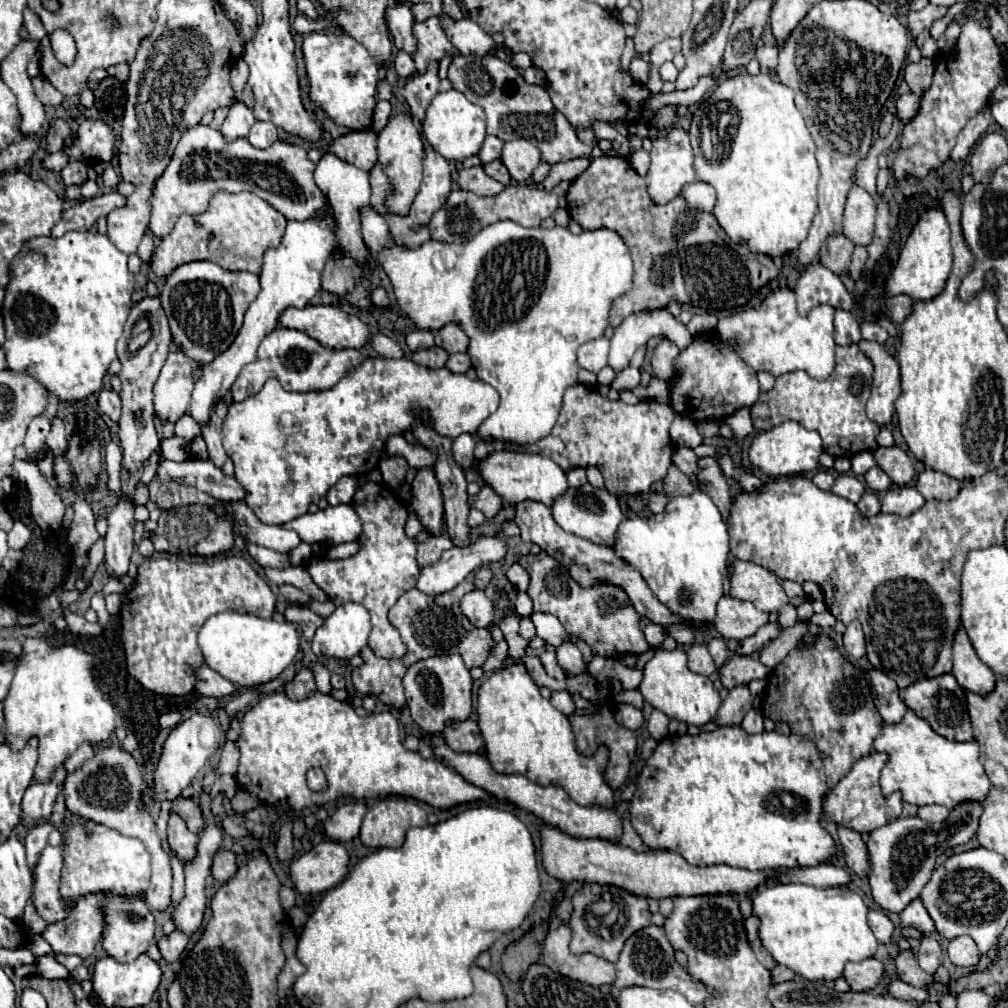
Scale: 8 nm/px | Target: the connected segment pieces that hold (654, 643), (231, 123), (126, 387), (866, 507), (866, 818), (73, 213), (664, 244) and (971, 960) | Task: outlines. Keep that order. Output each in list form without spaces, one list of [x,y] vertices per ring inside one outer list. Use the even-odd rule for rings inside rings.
[[[646,623],[644,635],[646,635],[646,641],[650,643],[650,647],[660,647],[664,637],[666,637],[666,631],[664,631],[664,627],[660,627],[656,623]]]
[[[236,101],[230,107],[228,117],[222,123],[222,133],[226,139],[236,139],[236,137],[246,137],[252,123],[256,121],[254,109],[248,107],[244,101]]]
[[[144,297],[138,305],[132,307],[128,321],[124,325],[124,333],[122,339],[118,341],[118,359],[122,363],[122,371],[120,371],[120,381],[122,381],[122,391],[120,391],[120,399],[122,399],[122,417],[118,421],[118,437],[120,437],[120,445],[122,445],[122,469],[128,473],[136,473],[138,469],[142,469],[144,461],[148,459],[148,455],[152,451],[156,451],[160,447],[160,437],[154,429],[154,397],[152,397],[152,389],[156,383],[156,377],[160,375],[160,369],[164,365],[164,361],[168,359],[170,353],[170,329],[168,329],[168,321],[164,315],[164,309],[160,305],[160,299],[152,299],[152,297]],[[146,317],[152,325],[152,337],[150,341],[136,353],[130,355],[126,351],[128,345],[128,337],[132,333],[132,327],[138,319]]]
[[[866,491],[864,497],[860,497],[860,501],[858,501],[856,505],[858,505],[858,509],[860,509],[864,515],[868,515],[868,517],[880,513],[880,501],[878,501],[876,493],[872,493],[872,491]]]
[[[870,753],[860,761],[856,761],[850,773],[824,795],[822,809],[824,809],[826,821],[832,821],[836,825],[848,825],[848,829],[856,829],[858,833],[872,833],[872,829],[878,829],[898,819],[902,813],[900,793],[894,793],[890,797],[884,797],[880,793],[880,771],[884,763],[886,763],[884,753]]]
[[[106,193],[94,199],[84,199],[78,205],[62,211],[62,219],[52,229],[52,237],[62,237],[68,231],[88,231],[98,217],[108,215],[114,207],[122,207],[124,203],[126,197],[122,197],[120,193]]]
[[[598,157],[590,163],[590,167],[570,183],[568,193],[568,213],[570,217],[582,225],[582,229],[612,229],[622,241],[628,245],[634,261],[634,281],[632,289],[618,297],[610,309],[610,325],[618,327],[624,317],[634,311],[644,309],[660,309],[672,301],[688,303],[702,309],[738,309],[746,305],[752,293],[756,293],[762,285],[778,275],[776,265],[768,255],[752,253],[746,245],[738,245],[730,241],[724,229],[718,225],[712,213],[704,213],[688,207],[684,197],[676,197],[672,205],[656,205],[646,191],[644,177],[640,177],[628,159],[624,157]]]
[[[962,935],[962,937],[956,937],[950,941],[948,957],[958,967],[974,967],[980,959],[980,951],[968,935]]]

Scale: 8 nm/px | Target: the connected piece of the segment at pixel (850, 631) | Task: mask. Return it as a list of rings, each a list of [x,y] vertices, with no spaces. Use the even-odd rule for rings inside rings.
[[[852,621],[844,633],[844,651],[850,659],[860,659],[866,655],[864,649],[864,635],[858,621]]]

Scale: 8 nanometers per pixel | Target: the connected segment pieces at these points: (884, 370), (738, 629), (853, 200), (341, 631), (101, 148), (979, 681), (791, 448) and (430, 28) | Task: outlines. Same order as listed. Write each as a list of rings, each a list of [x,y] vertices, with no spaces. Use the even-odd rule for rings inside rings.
[[[860,341],[860,351],[872,361],[874,365],[874,381],[872,381],[872,395],[866,403],[868,419],[886,425],[892,421],[894,403],[902,395],[900,387],[900,367],[894,355],[890,355],[880,343],[876,341]]]
[[[722,597],[718,601],[718,613],[714,627],[724,639],[742,641],[752,637],[762,625],[768,623],[768,613],[756,609],[750,601]]]
[[[854,185],[848,193],[842,233],[854,245],[864,245],[866,247],[866,245],[872,243],[874,217],[876,217],[876,201],[862,187]]]
[[[344,603],[324,619],[312,639],[316,655],[350,659],[358,655],[370,635],[370,613],[356,603]]]
[[[82,121],[74,139],[74,147],[64,149],[70,155],[70,161],[80,161],[82,155],[94,161],[110,161],[114,157],[114,135],[112,129],[102,121]]]
[[[960,627],[954,637],[954,669],[952,675],[958,679],[958,683],[976,695],[988,695],[996,687],[998,677],[992,673],[992,669],[982,663],[966,635],[966,631]]]
[[[786,421],[778,427],[772,427],[770,431],[760,433],[752,445],[750,445],[750,461],[754,467],[758,467],[768,477],[794,477],[808,471],[814,471],[818,467],[818,457],[822,453],[822,439],[816,431],[804,429],[796,421]]]
[[[430,17],[428,21],[416,21],[414,23],[414,37],[418,41],[418,49],[414,53],[414,61],[416,61],[416,71],[426,71],[426,65],[436,59],[440,61],[440,57],[444,57],[446,51],[458,53],[452,43],[448,41],[446,33],[440,27],[440,19],[438,17]]]

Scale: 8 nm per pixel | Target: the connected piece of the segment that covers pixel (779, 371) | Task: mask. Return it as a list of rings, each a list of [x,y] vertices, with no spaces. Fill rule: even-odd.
[[[778,287],[766,295],[758,309],[744,309],[720,319],[716,333],[724,341],[736,341],[742,359],[754,371],[768,371],[778,377],[802,369],[812,379],[828,379],[834,371],[834,313],[832,305],[818,305],[810,313],[800,315],[794,289]]]

